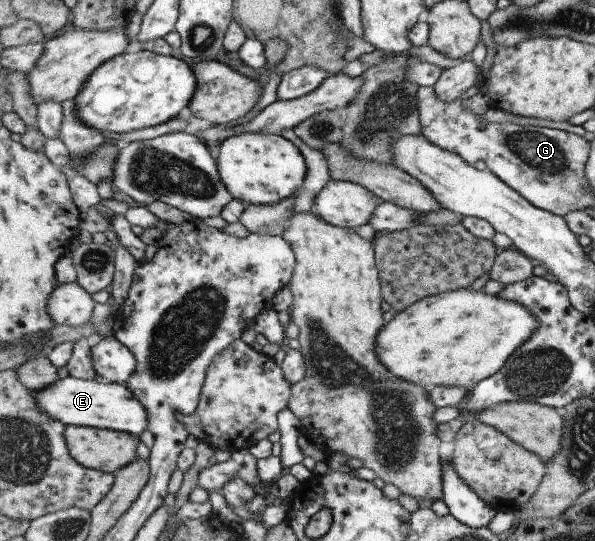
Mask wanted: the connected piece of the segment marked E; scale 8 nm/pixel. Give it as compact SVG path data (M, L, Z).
M66 377L58 380L54 386L44 388L37 394L38 406L67 425L88 426L90 428L116 429L132 433L140 438L146 432L150 422L146 416L146 408L139 398L136 398L124 384L113 382L96 382Z

